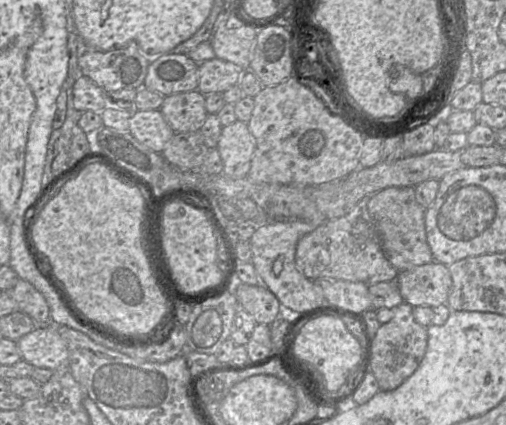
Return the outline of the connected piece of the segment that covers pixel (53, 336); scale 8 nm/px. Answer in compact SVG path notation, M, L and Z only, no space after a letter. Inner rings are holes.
M51 321L46 324L46 325L38 325L33 331L30 333L24 335L20 339L17 340L17 344L22 356L22 359L25 360L26 362L30 363L33 365L35 368L46 368L50 370L57 370L57 369L68 369L68 348L67 348L67 343L66 341L60 336L60 334L56 330L56 325L62 325L62 324L52 324Z

